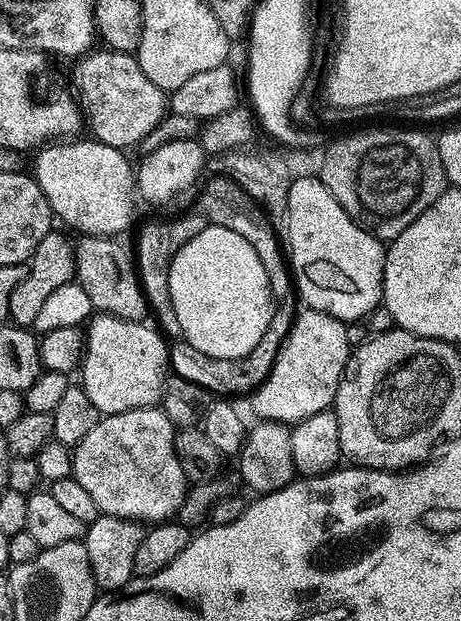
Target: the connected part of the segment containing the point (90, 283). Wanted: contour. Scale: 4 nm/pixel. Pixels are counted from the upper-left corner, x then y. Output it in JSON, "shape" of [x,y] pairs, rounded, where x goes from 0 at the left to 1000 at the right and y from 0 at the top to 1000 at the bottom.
{"shape":[[[178,378],[161,395],[161,443],[174,462],[182,462],[200,494],[213,504],[241,504],[271,517],[308,517],[315,512],[321,483],[284,403],[262,395],[245,380],[208,382]]]}

